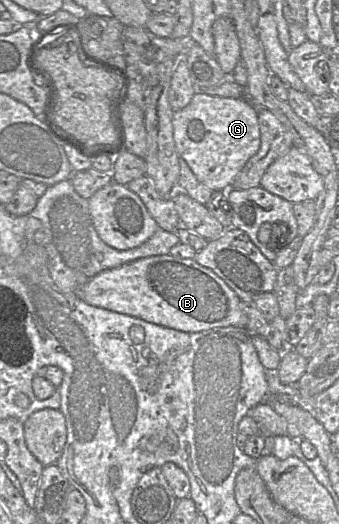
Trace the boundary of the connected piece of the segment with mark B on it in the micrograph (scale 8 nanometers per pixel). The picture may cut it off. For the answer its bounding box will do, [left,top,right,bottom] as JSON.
[76,254,248,332]

